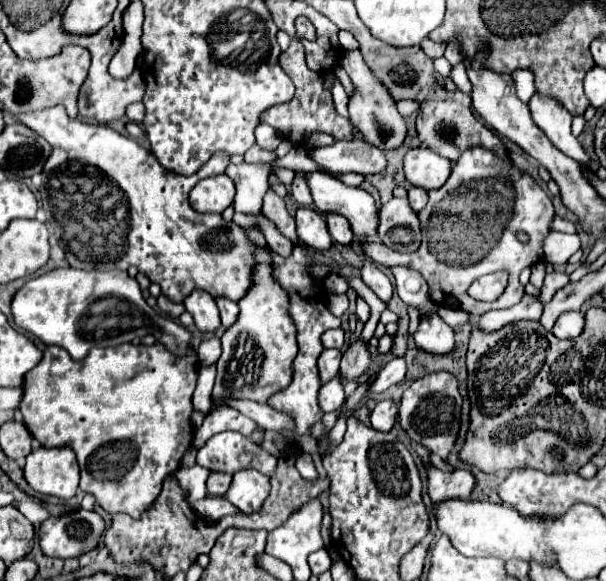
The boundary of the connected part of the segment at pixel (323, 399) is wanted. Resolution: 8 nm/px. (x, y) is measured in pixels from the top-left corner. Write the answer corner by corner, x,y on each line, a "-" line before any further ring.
334,377
330,383
322,385
320,389
320,409
324,413
334,413
342,407
344,403
344,389
342,389
342,379

